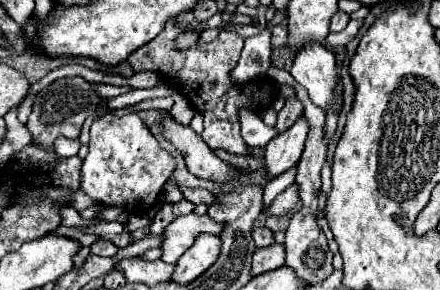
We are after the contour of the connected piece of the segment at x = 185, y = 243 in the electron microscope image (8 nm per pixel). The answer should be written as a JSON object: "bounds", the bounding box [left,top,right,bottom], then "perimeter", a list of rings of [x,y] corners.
{"bounds":[162,213,222,265],"perimeter":[[[188,213],[188,215],[180,215],[178,219],[174,219],[166,229],[164,229],[164,255],[162,261],[176,265],[178,257],[194,245],[196,237],[202,233],[210,233],[210,235],[220,235],[222,233],[222,225],[218,221],[214,221],[208,213],[206,215],[196,215],[196,213]]]}

